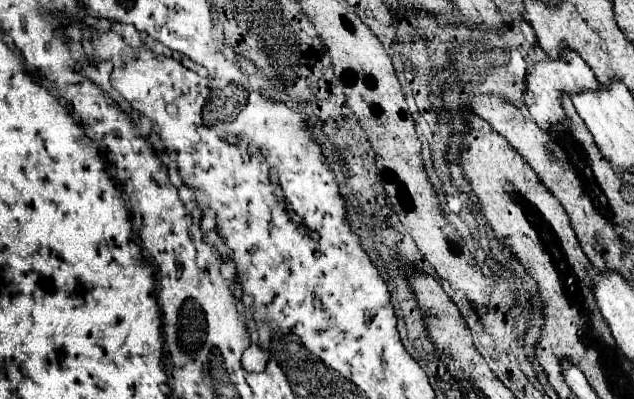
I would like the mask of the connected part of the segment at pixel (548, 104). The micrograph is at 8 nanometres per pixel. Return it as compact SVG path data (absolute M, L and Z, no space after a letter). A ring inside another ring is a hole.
M564 50L560 60L546 60L536 62L534 70L530 72L526 86L524 86L524 102L526 102L526 114L530 120L534 120L544 132L550 132L554 124L560 124L566 120L566 114L562 110L562 96L574 96L580 92L596 92L598 80L592 72L592 68L572 50Z

